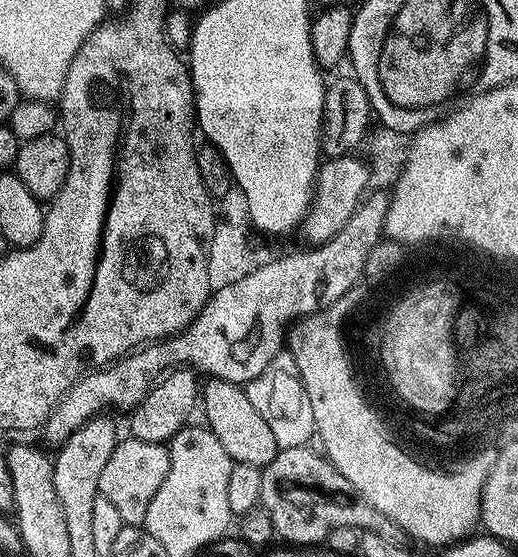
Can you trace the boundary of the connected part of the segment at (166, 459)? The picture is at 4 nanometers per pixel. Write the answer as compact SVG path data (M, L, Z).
M133 438L119 439L118 445L100 470L98 495L108 498L112 507L120 514L123 525L145 525L148 506L152 498L156 498L156 490L160 490L170 465L170 449L166 444L156 442L140 442Z

